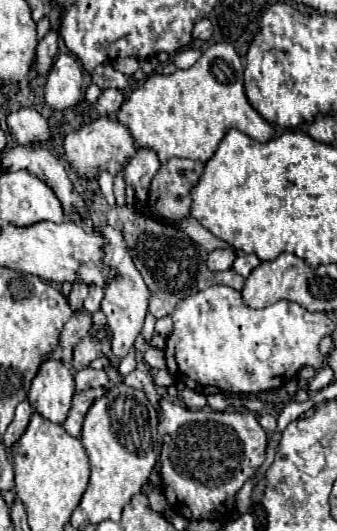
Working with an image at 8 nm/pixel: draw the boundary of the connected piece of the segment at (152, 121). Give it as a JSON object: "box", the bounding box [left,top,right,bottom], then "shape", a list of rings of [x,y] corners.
{"box":[117,44,275,162],"shape":[[[231,44],[209,46],[191,68],[171,76],[151,74],[127,96],[117,120],[131,130],[139,146],[153,148],[161,162],[175,156],[207,162],[231,128],[243,130],[257,142],[267,142],[275,134],[245,96],[243,64]]]}

